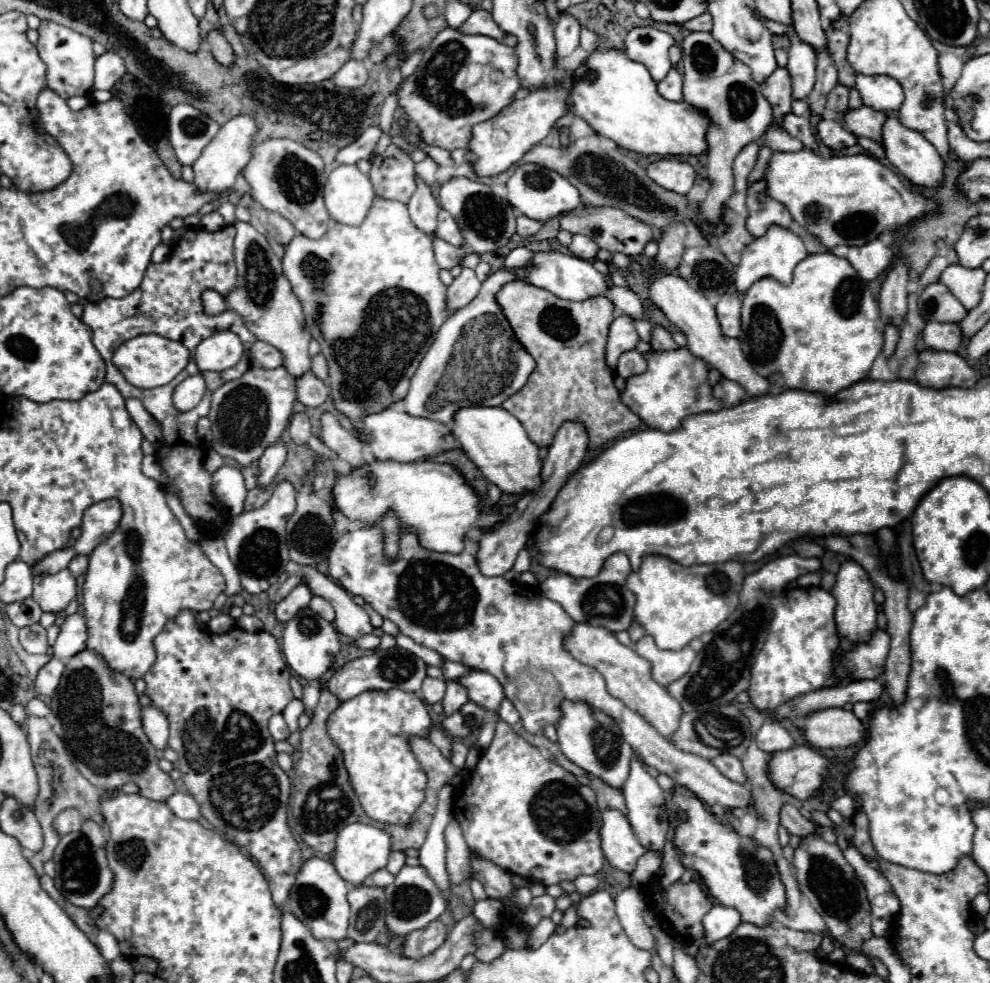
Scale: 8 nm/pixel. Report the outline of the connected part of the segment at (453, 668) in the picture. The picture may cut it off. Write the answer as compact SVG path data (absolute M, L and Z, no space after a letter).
M442 662L442 672L444 672L444 678L458 678L458 676L462 676L462 674L466 674L466 672L470 672L470 668L466 668L464 664L456 664L456 662Z

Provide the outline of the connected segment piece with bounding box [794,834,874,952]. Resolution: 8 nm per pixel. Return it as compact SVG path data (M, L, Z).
M818 834L804 836L802 842L800 842L800 846L794 850L794 868L796 868L796 878L798 878L802 894L808 898L808 902L812 904L812 908L824 918L830 936L838 944L842 944L846 950L858 952L862 948L862 944L874 936L872 928L870 928L872 926L872 912L870 912L870 904L866 900L866 892L864 892L862 884L858 882L852 866L848 866L846 858L842 856L842 850L838 848L838 844L828 844Z

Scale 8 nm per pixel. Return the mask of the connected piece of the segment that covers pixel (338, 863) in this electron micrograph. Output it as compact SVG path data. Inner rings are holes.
M348 824L346 828L340 830L338 838L336 838L336 850L334 850L334 866L338 870L338 874L350 882L352 886L360 886L362 880L366 876L370 876L372 872L380 870L380 868L386 868L386 862L388 862L388 856L392 852L390 848L390 834L382 828L376 828L372 824Z

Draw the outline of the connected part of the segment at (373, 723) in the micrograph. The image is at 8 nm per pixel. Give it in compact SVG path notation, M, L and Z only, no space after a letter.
M400 688L364 692L342 702L328 718L328 734L340 746L364 812L378 822L406 824L424 800L426 774L408 748L412 734L428 736L432 720L420 696Z

